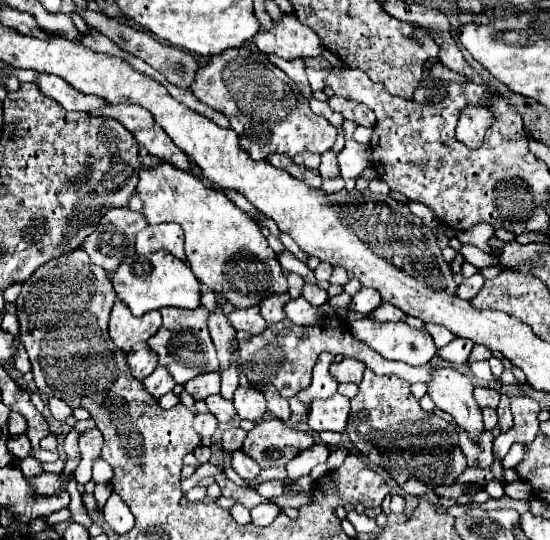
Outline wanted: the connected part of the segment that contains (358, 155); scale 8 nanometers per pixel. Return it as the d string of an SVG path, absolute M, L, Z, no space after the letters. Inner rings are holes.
M344 121L344 135L346 135L346 147L338 155L340 175L346 179L356 179L366 167L372 165L372 149L370 145L360 145L352 139L352 131L356 125L352 121Z

